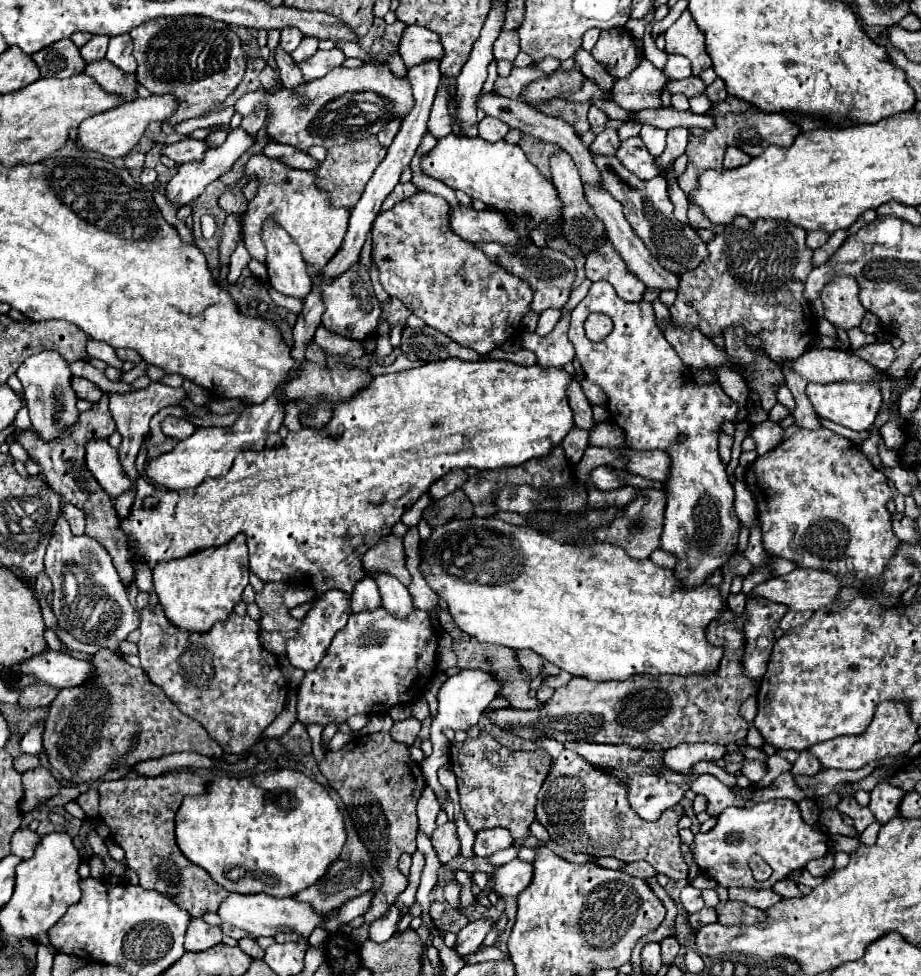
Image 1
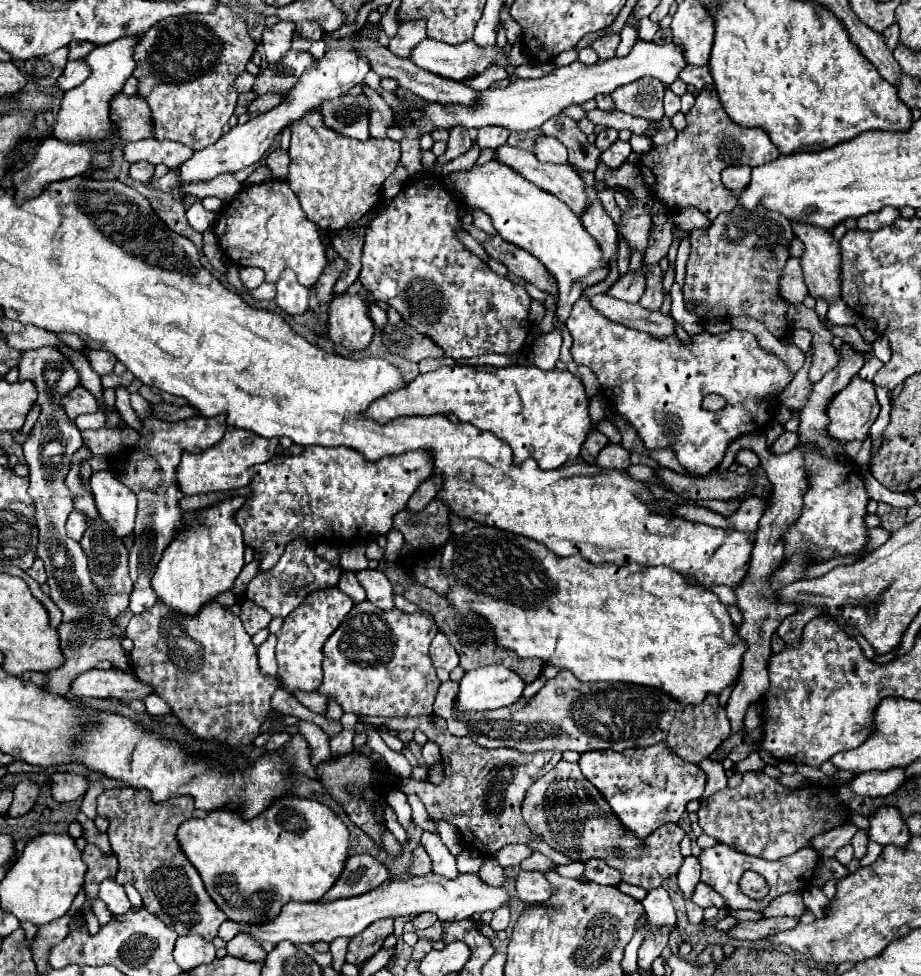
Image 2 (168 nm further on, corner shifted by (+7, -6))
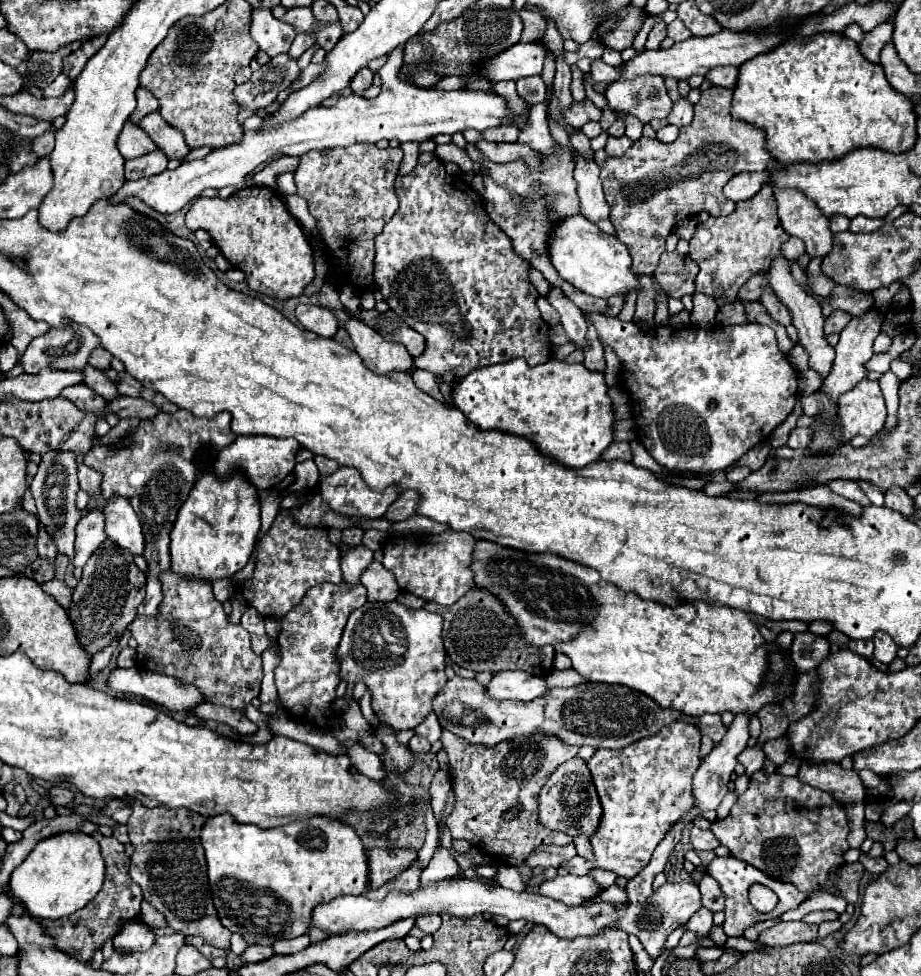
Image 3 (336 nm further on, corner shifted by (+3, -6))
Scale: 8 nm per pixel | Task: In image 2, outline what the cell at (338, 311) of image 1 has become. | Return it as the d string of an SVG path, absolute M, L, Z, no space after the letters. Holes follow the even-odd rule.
M334 294L328 308L328 338L350 350L364 350L374 336L374 322L358 294Z

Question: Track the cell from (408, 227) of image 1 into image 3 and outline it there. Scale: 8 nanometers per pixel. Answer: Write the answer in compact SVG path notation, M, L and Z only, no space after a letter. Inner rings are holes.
M420 152L418 164L414 166L414 170L406 176L396 178L396 194L398 194L398 200L400 200L400 208L392 216L392 220L384 226L384 232L376 238L374 278L376 278L376 286L380 288L384 300L388 302L388 306L400 318L404 318L404 322L408 322L408 326L418 330L426 340L426 348L420 356L414 358L414 366L420 368L420 370L428 370L432 374L440 374L440 376L446 374L446 372L452 372L456 376L456 380L460 380L476 368L484 368L484 366L490 366L490 364L496 364L496 362L508 362L508 360L514 360L514 358L524 358L530 366L538 366L538 364L548 362L552 358L552 342L550 342L550 336L548 336L548 324L542 320L540 310L536 308L538 292L536 292L534 284L530 282L530 268L532 266L528 266L528 262L524 262L524 258L520 258L512 250L510 238L500 230L500 226L496 226L488 218L488 214L484 210L484 204L482 204L482 196L464 178L450 176L444 168L444 162L434 152Z

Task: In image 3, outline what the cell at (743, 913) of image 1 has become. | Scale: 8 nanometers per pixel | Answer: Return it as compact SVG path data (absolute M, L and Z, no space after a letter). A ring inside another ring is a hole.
M778 922L778 926L760 934L764 946L790 946L796 942L816 942L818 926L806 922Z

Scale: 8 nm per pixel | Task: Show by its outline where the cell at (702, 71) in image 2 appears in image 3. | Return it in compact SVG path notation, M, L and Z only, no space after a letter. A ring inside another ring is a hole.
M716 66L706 74L706 80L710 80L714 86L724 86L724 88L734 88L738 78L738 68L734 66Z

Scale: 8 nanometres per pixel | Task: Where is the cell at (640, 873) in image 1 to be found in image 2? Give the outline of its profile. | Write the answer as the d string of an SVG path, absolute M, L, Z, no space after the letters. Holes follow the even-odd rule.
M596 858L586 862L586 878L592 882L610 884L610 886L618 886L622 882L618 870L612 870L612 866L608 866L606 862L596 860Z

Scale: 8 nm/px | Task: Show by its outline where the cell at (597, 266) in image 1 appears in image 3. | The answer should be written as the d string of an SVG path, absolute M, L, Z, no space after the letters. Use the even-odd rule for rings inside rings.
M578 152L578 156L576 156L574 178L578 180L578 196L580 196L582 216L586 216L590 222L608 218L610 206L602 192L598 166L594 160L588 160L582 152Z

